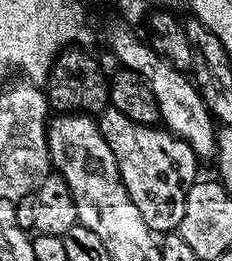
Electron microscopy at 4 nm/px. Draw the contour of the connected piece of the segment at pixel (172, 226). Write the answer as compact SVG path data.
M111 107L99 113L98 124L102 139L114 151L114 163L118 163L120 178L130 199L134 199L134 207L146 219L146 227L156 235L179 230L186 195L198 179L198 159L191 147L165 128L134 123L134 119L126 119L122 111Z

